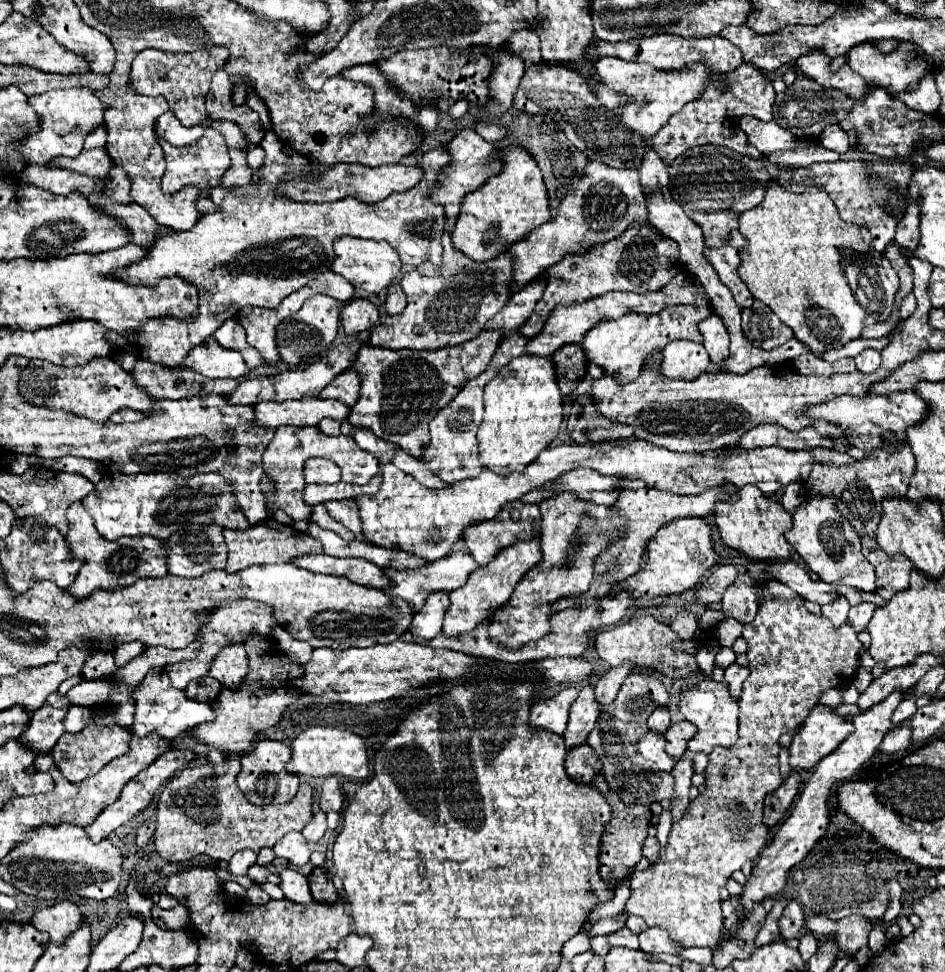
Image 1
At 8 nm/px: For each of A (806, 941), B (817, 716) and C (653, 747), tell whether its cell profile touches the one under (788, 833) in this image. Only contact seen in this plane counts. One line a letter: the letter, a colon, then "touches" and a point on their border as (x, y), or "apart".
A: apart
B: touches (836, 747)
C: apart

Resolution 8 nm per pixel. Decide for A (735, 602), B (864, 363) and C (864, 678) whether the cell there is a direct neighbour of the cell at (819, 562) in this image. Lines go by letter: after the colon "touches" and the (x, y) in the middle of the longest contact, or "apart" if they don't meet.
A: apart
B: apart
C: apart

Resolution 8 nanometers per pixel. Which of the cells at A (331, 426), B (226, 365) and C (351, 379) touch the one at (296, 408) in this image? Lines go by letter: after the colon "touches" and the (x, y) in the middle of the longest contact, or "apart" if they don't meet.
A: touches (329, 417)
B: apart
C: touches (336, 399)

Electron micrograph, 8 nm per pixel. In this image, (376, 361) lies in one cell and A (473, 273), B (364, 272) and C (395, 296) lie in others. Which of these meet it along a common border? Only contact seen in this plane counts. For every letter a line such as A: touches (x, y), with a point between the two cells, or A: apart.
A: touches (424, 349)
B: apart
C: apart

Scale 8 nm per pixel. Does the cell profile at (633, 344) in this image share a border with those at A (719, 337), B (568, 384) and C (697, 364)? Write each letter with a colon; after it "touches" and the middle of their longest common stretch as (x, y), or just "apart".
A: touches (698, 327)
B: touches (584, 353)
C: touches (681, 340)

